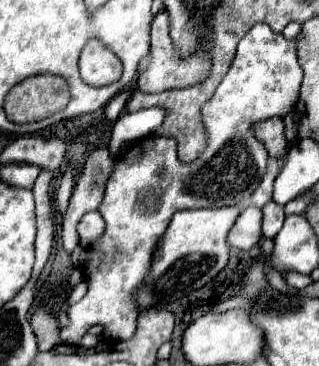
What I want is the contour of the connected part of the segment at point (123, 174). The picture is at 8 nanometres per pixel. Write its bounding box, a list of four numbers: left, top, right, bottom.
[60,24,302,344]

